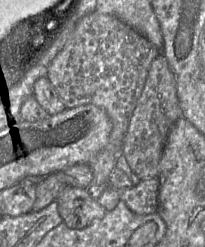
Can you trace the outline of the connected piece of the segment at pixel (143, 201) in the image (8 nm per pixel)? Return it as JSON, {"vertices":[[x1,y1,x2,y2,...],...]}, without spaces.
{"vertices":[[142,180,131,188,118,191,120,200,137,215,151,215,158,212,158,180]]}

